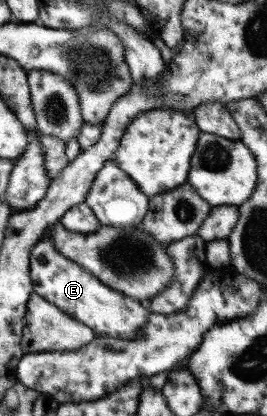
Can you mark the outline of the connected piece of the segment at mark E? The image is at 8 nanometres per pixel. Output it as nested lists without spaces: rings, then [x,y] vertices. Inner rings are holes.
[[[40,240],[30,250],[29,280],[34,293],[93,330],[95,336],[134,340],[137,330],[147,323],[146,309],[140,301],[101,284],[79,264],[60,255],[50,240]]]

